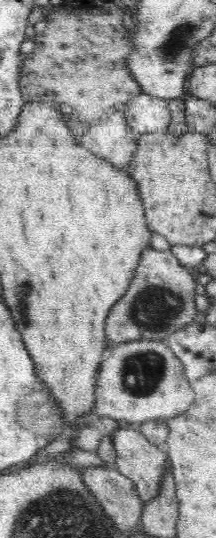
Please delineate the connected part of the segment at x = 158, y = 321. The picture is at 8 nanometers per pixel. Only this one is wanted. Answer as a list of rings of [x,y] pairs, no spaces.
[[[152,247],[143,250],[134,274],[129,290],[115,302],[115,308],[111,308],[105,320],[107,353],[117,344],[132,340],[167,340],[167,336],[186,327],[198,314],[195,309],[196,282],[170,250],[159,251]]]

